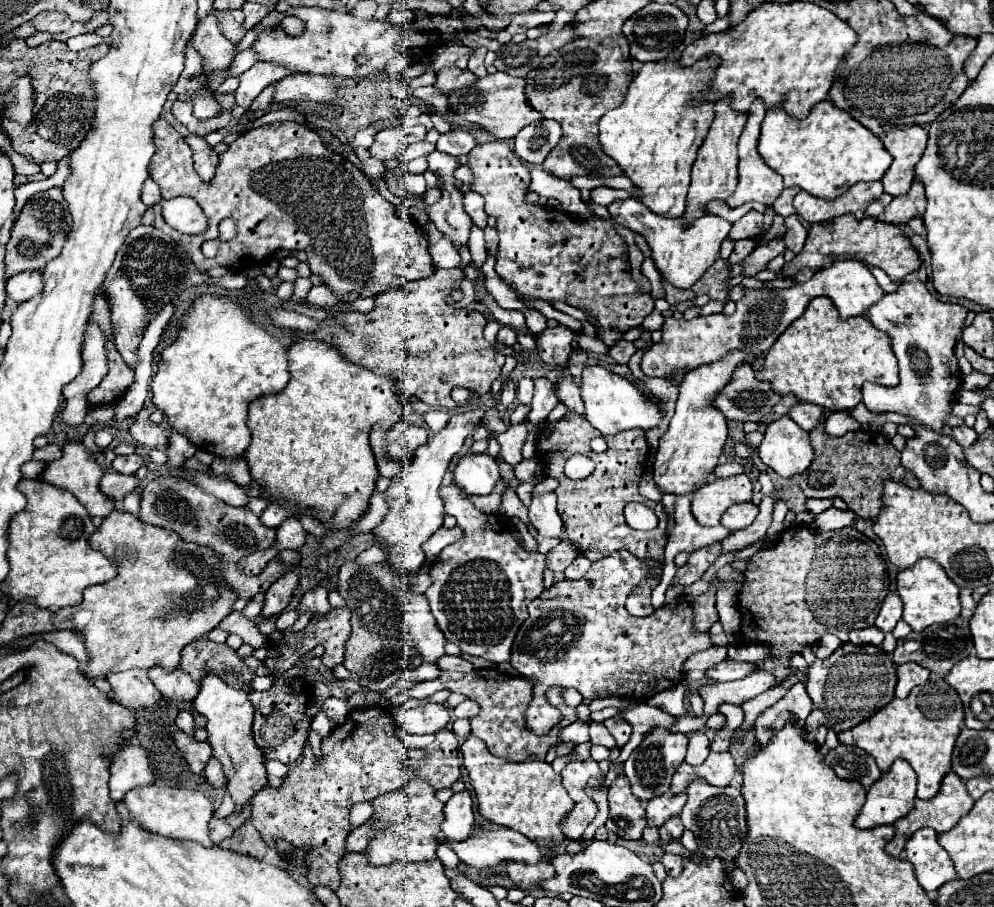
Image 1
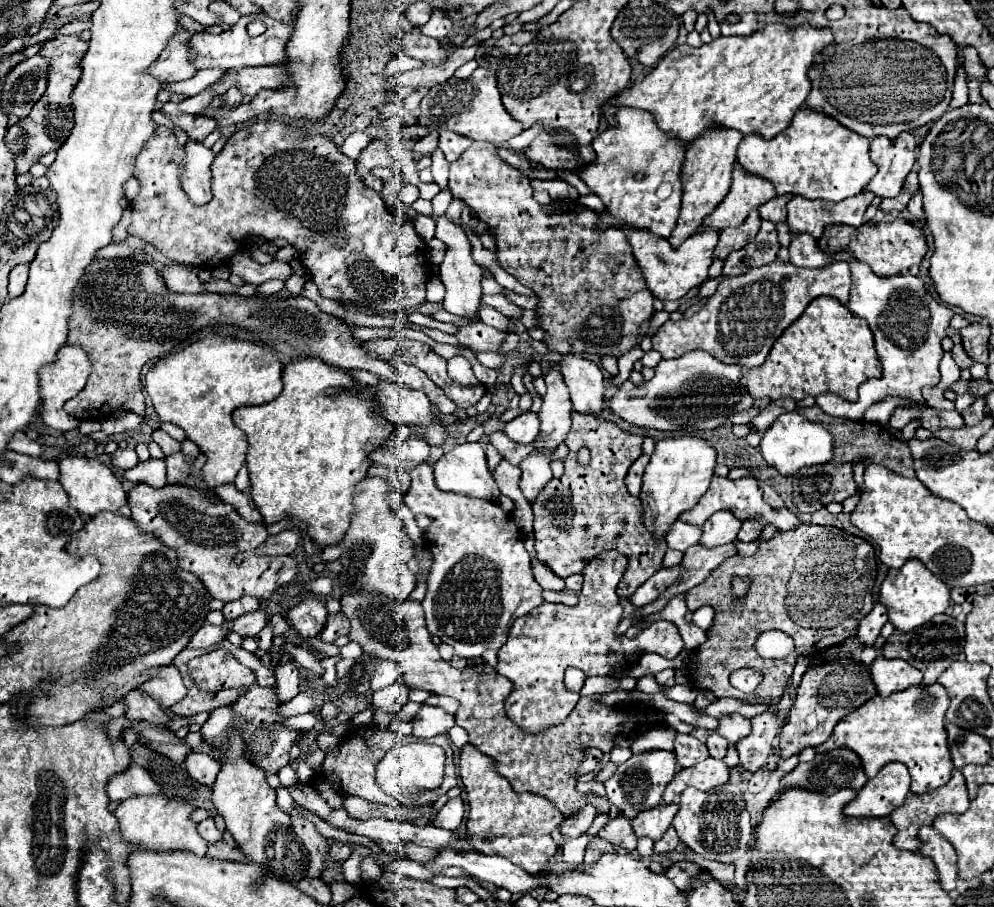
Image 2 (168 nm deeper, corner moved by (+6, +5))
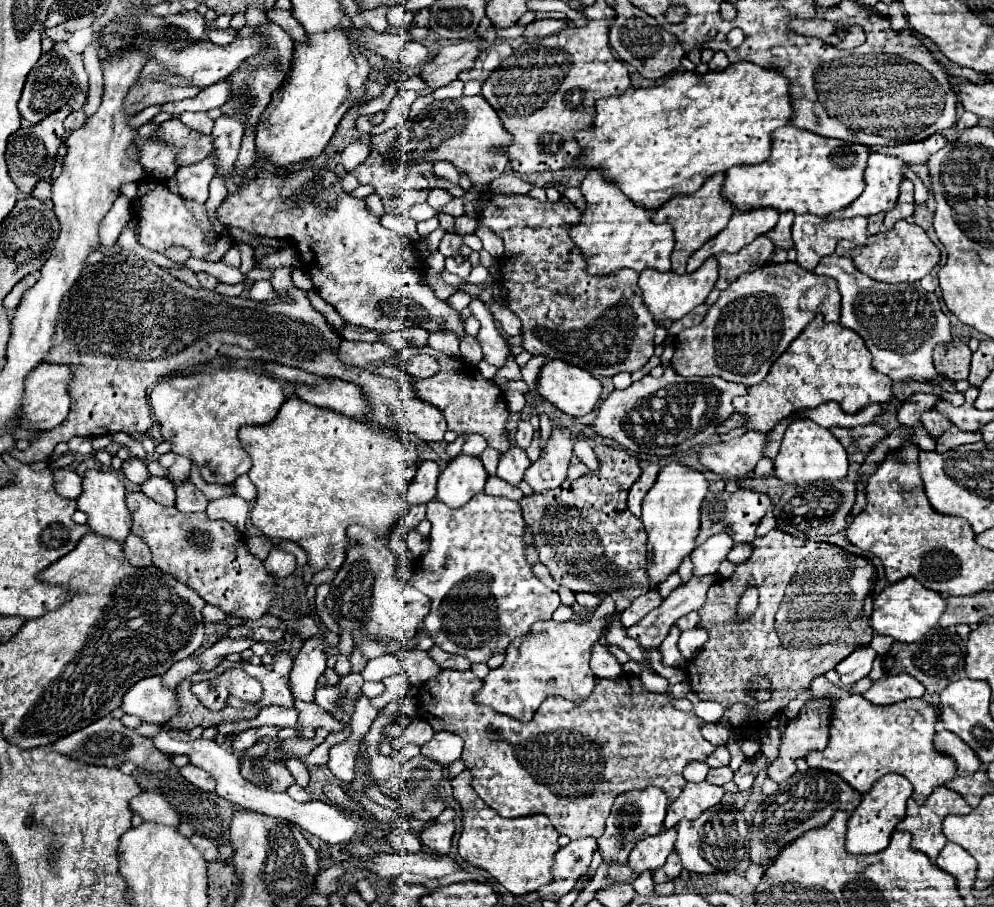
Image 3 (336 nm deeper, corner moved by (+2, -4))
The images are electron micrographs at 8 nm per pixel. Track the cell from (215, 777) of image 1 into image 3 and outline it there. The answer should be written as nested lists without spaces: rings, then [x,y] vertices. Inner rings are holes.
[[[186,764],[184,768],[180,768],[180,774],[200,790],[214,792],[214,788],[216,788],[216,780],[212,780],[212,776],[208,772],[204,772],[202,768],[198,768],[194,764]]]

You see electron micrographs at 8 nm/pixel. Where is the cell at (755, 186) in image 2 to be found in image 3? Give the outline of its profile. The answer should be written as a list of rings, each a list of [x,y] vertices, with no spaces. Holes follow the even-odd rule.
[[[758,208],[758,210],[750,210],[750,212],[734,212],[734,216],[730,218],[728,226],[714,236],[712,240],[708,240],[704,244],[704,248],[700,248],[698,252],[694,252],[688,260],[686,272],[694,272],[704,260],[718,256],[722,252],[728,254],[736,254],[740,252],[746,244],[750,244],[754,238],[770,232],[778,222],[778,214],[772,208]]]

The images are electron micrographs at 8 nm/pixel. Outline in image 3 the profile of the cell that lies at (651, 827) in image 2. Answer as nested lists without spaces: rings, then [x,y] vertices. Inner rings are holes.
[[[662,830],[658,836],[648,836],[646,840],[640,840],[636,848],[630,852],[630,862],[632,862],[632,872],[642,874],[642,872],[656,872],[658,868],[664,866],[666,858],[674,850],[674,840],[676,840],[676,830]]]

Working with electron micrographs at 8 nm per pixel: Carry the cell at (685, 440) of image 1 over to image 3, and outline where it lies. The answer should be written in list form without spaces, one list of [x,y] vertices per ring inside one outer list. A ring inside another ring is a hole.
[[[672,462],[664,466],[658,474],[656,484],[646,494],[642,502],[642,524],[648,532],[648,578],[650,588],[658,588],[672,572],[678,570],[684,556],[688,556],[694,550],[694,540],[698,536],[700,528],[700,506],[708,492],[708,482],[704,474],[694,472],[678,462]]]

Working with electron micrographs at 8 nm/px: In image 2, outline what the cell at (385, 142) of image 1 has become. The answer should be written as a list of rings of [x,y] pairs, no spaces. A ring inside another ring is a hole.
[[[372,141],[358,157],[356,161],[358,169],[364,169],[364,171],[370,171],[374,167],[386,167],[386,165],[392,165],[392,157],[388,155],[388,143],[386,141]]]

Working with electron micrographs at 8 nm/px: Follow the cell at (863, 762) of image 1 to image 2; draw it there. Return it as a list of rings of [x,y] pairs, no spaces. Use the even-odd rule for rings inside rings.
[[[832,749],[828,753],[818,753],[814,761],[798,763],[794,771],[790,771],[782,779],[782,787],[788,783],[798,783],[804,789],[816,789],[834,793],[838,789],[850,787],[858,791],[868,781],[860,757],[852,749]]]

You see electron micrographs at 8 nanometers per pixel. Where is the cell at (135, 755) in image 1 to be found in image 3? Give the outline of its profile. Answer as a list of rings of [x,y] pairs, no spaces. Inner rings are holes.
[[[142,792],[140,796],[132,798],[130,808],[136,814],[140,814],[144,820],[152,820],[156,824],[178,826],[180,822],[176,810],[164,800],[162,794],[156,794],[156,792]]]

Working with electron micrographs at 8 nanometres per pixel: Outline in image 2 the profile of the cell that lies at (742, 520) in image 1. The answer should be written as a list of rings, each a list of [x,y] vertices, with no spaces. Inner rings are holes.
[[[716,511],[716,515],[712,515],[704,523],[704,533],[702,533],[700,543],[706,547],[730,543],[736,539],[740,527],[742,527],[742,521],[736,519],[736,515],[732,515],[732,511]]]

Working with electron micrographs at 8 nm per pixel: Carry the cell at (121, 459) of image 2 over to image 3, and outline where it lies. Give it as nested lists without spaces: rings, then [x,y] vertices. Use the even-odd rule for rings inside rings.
[[[128,458],[128,460],[124,460],[122,472],[124,472],[124,476],[126,476],[132,484],[136,484],[136,486],[142,486],[144,480],[150,478],[150,472],[148,472],[148,468],[146,468],[146,462],[140,460],[140,458]]]

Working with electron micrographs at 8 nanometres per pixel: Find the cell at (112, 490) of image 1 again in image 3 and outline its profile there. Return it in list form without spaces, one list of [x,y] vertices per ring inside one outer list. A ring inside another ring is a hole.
[[[152,476],[148,482],[144,482],[142,492],[146,496],[150,496],[154,502],[162,504],[162,506],[174,506],[174,502],[176,502],[174,484],[170,480],[166,480],[166,478]]]

